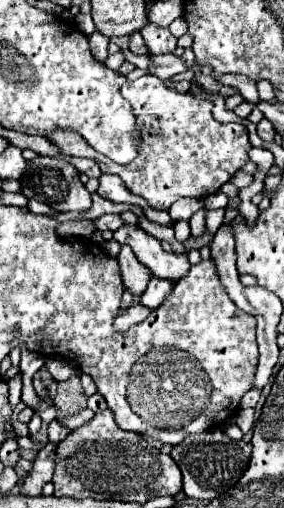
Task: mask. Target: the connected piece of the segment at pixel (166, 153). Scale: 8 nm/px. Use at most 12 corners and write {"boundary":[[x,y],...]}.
{"boundary":[[144,75],[120,91],[138,157],[116,165],[70,131],[46,139],[94,159],[168,211],[218,193],[250,161],[242,123]]}

